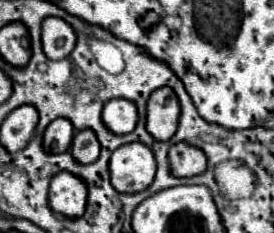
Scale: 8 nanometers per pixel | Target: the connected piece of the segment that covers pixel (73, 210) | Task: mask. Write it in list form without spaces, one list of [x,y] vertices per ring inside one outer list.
[[[63,171],[57,173],[51,179],[51,187],[49,187],[49,207],[63,215],[63,217],[81,217],[81,213],[85,213],[85,205],[87,205],[87,185]]]

